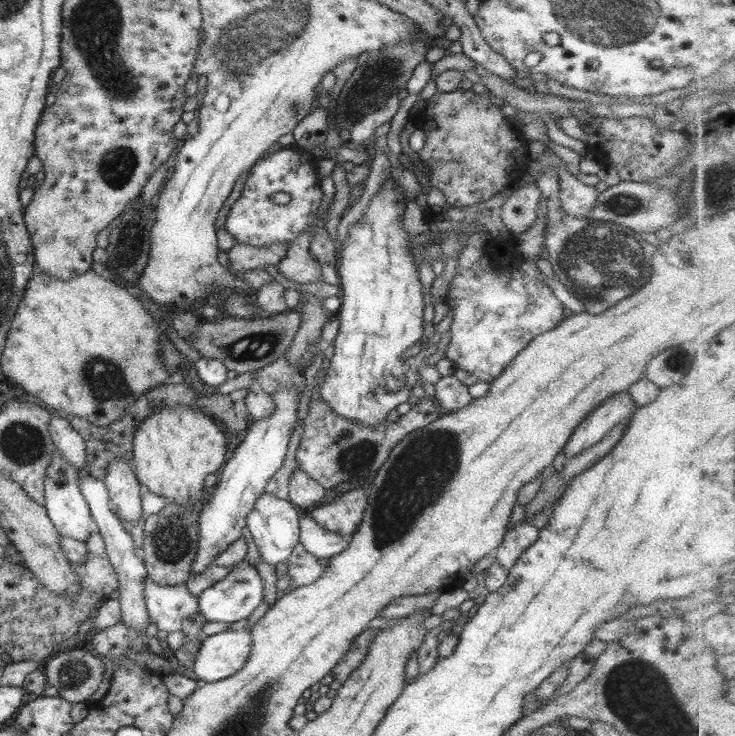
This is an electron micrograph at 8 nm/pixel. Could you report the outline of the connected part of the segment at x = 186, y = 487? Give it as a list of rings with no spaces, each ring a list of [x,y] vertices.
[[[175,406],[154,409],[138,428],[132,460],[138,482],[184,509],[194,509],[196,504],[205,502],[211,491],[204,485],[206,476],[219,474],[225,464],[226,431],[219,423],[196,408]]]

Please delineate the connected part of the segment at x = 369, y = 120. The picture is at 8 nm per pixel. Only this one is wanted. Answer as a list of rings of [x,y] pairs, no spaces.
[[[393,95],[386,102],[386,106],[378,111],[372,112],[362,117],[361,120],[354,123],[353,128],[347,136],[347,143],[350,145],[363,144],[368,138],[374,136],[377,127],[390,122],[397,113],[402,95]]]

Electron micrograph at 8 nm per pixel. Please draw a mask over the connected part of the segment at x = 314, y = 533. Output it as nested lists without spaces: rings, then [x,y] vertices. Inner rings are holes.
[[[299,518],[300,541],[304,550],[318,558],[332,558],[348,549],[351,537],[328,532],[313,519]]]

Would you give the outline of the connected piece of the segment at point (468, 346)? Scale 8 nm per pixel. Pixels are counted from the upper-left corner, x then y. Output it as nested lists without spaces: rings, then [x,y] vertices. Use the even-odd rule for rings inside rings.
[[[518,254],[512,258],[512,266],[506,271],[492,267],[488,272],[481,271],[476,262],[468,270],[457,274],[448,287],[450,293],[446,301],[456,299],[449,329],[451,343],[445,356],[456,362],[456,368],[473,374],[480,381],[490,383],[498,378],[535,336],[560,326],[564,320],[565,306],[556,299],[546,283],[520,269]]]

